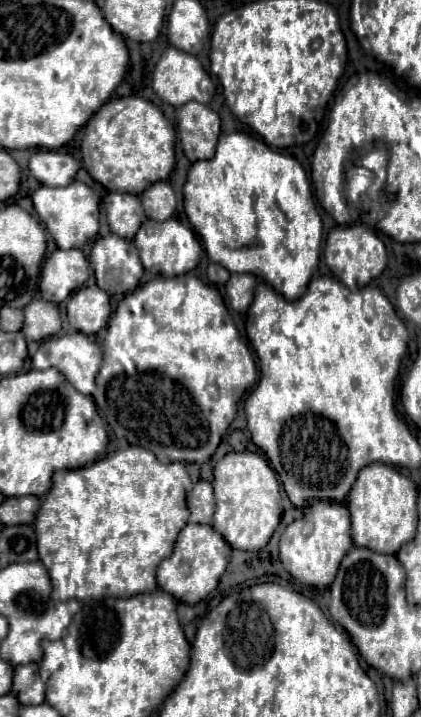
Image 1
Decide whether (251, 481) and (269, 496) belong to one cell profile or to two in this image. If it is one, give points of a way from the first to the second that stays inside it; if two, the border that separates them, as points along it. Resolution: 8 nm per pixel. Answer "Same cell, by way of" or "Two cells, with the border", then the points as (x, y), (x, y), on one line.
Same cell, by way of (260, 491)

